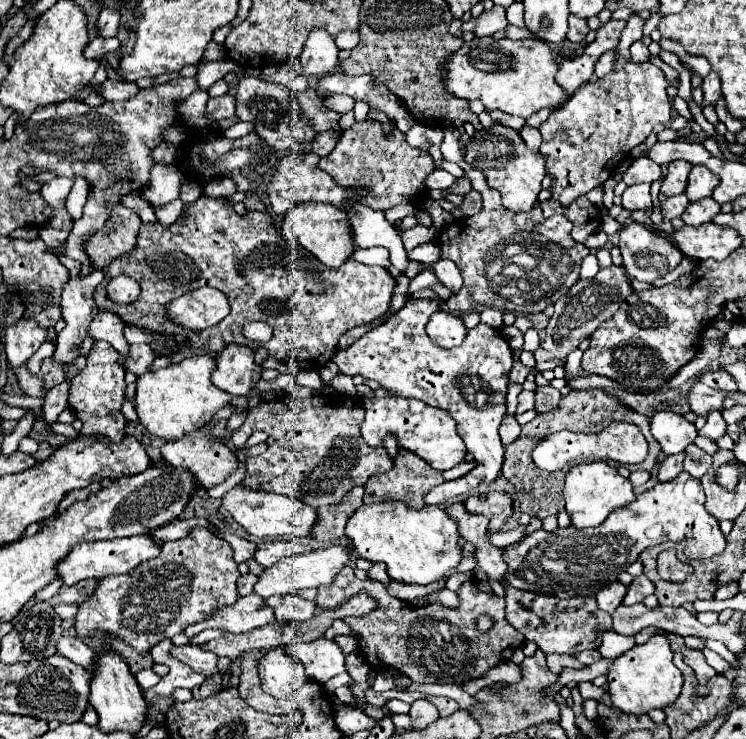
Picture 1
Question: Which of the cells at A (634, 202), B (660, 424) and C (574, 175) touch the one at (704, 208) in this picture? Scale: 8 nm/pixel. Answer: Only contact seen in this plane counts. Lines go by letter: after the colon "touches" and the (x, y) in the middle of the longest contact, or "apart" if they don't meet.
A: apart
B: apart
C: apart

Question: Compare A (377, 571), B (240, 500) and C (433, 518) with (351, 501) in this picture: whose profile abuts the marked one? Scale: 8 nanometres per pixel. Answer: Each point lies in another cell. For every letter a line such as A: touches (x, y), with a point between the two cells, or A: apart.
A: apart
B: touches (315, 524)
C: touches (349, 518)

